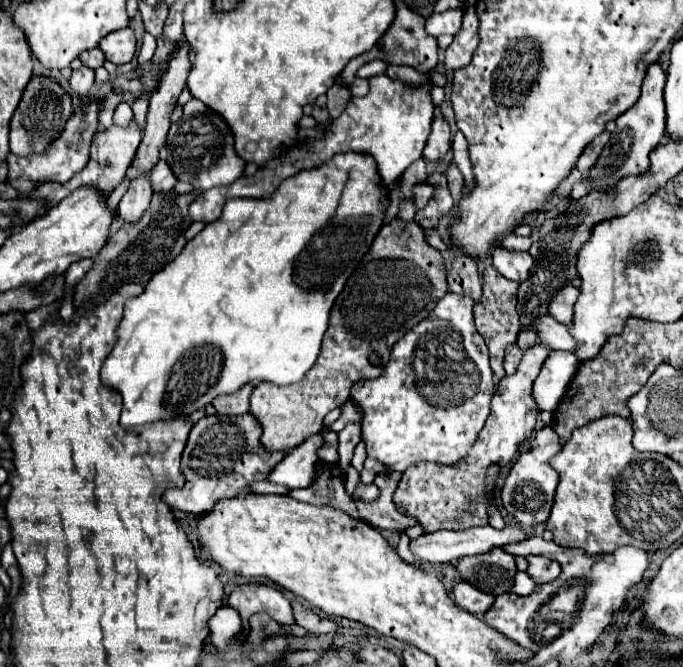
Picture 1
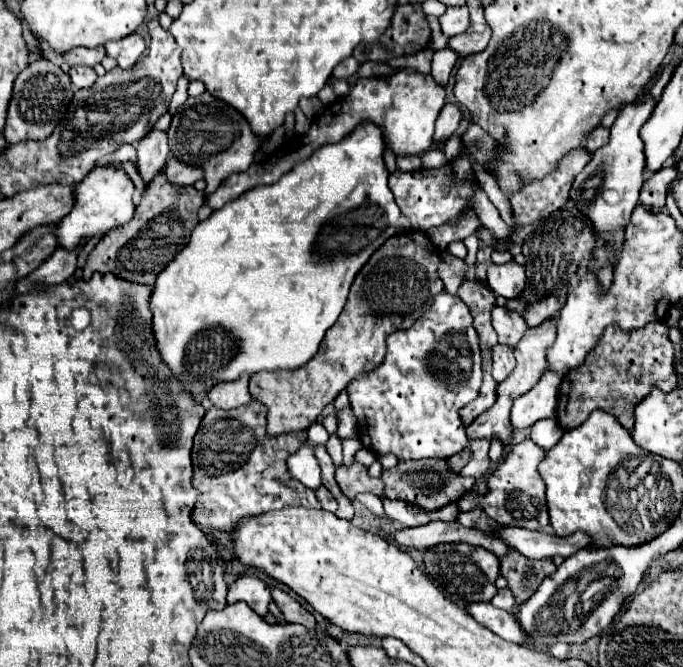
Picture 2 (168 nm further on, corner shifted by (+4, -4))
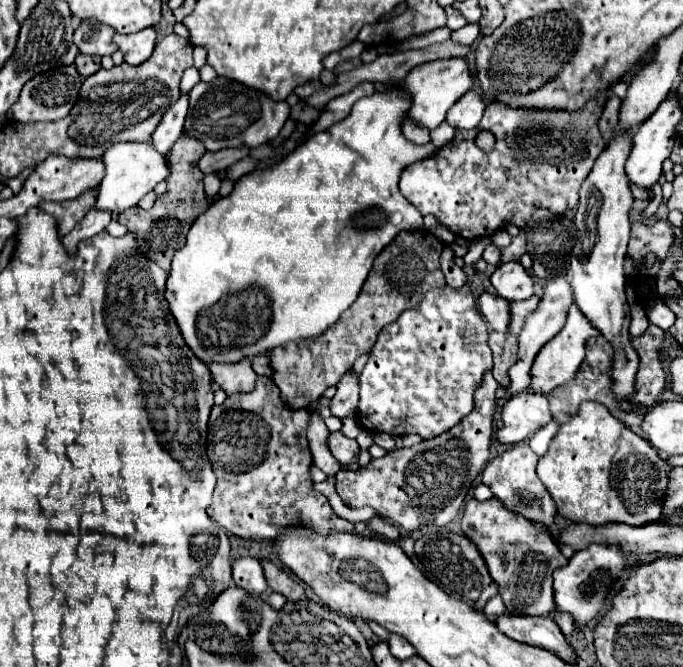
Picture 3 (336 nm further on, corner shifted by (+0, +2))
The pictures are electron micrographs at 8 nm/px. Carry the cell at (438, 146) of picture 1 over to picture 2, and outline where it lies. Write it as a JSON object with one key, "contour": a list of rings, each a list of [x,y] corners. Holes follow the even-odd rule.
{"contour":[[[451,103],[445,105],[443,111],[437,117],[437,123],[435,123],[435,135],[433,135],[435,145],[443,143],[445,139],[449,139],[459,129],[461,121],[463,121],[461,109],[457,105],[451,105]]]}

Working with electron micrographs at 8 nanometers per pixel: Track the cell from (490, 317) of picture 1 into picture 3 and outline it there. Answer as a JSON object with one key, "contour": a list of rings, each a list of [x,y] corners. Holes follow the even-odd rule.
{"contour":[[[487,371],[475,391],[473,411],[443,435],[421,441],[409,449],[391,449],[381,459],[373,459],[361,471],[339,471],[335,475],[337,493],[349,507],[373,507],[381,517],[391,519],[405,531],[421,525],[443,527],[453,521],[465,501],[475,477],[483,471],[493,439],[493,413],[497,407],[497,387],[493,373]]]}

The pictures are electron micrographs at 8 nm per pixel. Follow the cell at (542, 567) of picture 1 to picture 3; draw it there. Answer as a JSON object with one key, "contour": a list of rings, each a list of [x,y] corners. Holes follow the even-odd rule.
{"contour":[[[471,499],[465,505],[463,533],[479,547],[487,561],[489,573],[499,583],[499,595],[505,601],[507,613],[513,615],[549,615],[555,609],[553,603],[553,571],[567,563],[559,545],[545,525],[527,521],[503,507],[501,501],[477,501]]]}

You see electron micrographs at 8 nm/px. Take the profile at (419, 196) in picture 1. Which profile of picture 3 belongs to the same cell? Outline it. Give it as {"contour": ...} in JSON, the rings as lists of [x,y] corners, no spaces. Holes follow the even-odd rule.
{"contour":[[[601,95],[589,101],[581,113],[569,115],[565,111],[519,111],[489,101],[477,129],[457,131],[451,145],[403,169],[399,189],[421,215],[435,215],[443,227],[465,241],[491,237],[507,223],[523,229],[537,209],[565,213],[577,205],[577,191],[605,149],[597,129],[603,103],[605,97]],[[481,129],[495,133],[497,145],[491,153],[483,153],[473,143]]]}

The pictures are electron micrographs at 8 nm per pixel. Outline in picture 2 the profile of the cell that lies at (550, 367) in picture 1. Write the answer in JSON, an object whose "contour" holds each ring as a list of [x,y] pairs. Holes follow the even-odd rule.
{"contour":[[[545,371],[543,379],[539,379],[539,383],[531,391],[515,399],[511,409],[511,425],[515,429],[527,429],[535,425],[539,419],[555,417],[559,383],[561,383],[561,375],[555,375],[553,371]]]}

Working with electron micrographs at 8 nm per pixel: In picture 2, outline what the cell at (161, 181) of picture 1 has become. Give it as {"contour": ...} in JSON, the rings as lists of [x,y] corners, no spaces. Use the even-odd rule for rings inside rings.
{"contour":[[[169,157],[167,165],[165,165],[165,171],[167,171],[167,177],[171,177],[171,181],[179,183],[179,185],[193,185],[195,181],[203,179],[203,169],[201,167],[181,163],[175,157]]]}

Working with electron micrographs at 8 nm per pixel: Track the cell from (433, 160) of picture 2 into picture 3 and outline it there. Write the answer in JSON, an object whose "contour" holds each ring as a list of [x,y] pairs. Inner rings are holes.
{"contour":[[[387,91],[387,93],[375,93],[371,97],[363,97],[361,101],[357,101],[353,105],[353,111],[349,113],[347,119],[335,123],[335,127],[329,127],[327,131],[315,133],[313,137],[309,137],[303,145],[299,145],[293,153],[289,153],[287,157],[283,157],[277,165],[263,169],[263,171],[251,171],[247,175],[243,175],[237,183],[235,189],[211,203],[211,207],[201,213],[193,227],[187,233],[187,243],[183,249],[179,249],[179,253],[175,253],[173,257],[173,265],[167,277],[167,285],[165,285],[165,299],[169,303],[169,311],[175,317],[179,331],[183,333],[183,339],[187,341],[187,347],[195,353],[195,357],[199,357],[199,361],[203,361],[205,365],[211,363],[237,363],[245,357],[255,357],[255,355],[265,355],[271,349],[285,345],[287,341],[307,341],[307,339],[315,339],[319,335],[323,335],[337,319],[339,315],[351,307],[351,303],[357,299],[359,289],[363,285],[363,281],[367,279],[367,273],[371,271],[373,259],[383,251],[385,245],[389,245],[393,241],[393,237],[397,233],[401,233],[403,229],[407,231],[419,231],[423,229],[423,215],[399,193],[399,175],[401,171],[415,163],[421,161],[423,157],[431,157],[431,153],[435,153],[435,145],[415,145],[411,141],[407,141],[401,133],[401,121],[405,119],[409,109],[409,97],[405,93],[399,91]]]}

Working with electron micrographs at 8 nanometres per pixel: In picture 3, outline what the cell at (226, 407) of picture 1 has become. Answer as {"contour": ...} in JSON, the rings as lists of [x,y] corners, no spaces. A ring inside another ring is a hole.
{"contour":[[[243,359],[235,365],[225,365],[225,363],[211,363],[209,365],[213,379],[219,383],[219,387],[227,393],[249,393],[255,389],[257,373],[251,367],[249,359]]]}

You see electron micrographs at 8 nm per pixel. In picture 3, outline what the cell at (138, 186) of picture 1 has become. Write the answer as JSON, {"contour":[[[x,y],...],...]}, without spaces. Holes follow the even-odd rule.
{"contour":[[[181,95],[179,101],[171,105],[167,113],[163,113],[163,121],[159,121],[159,129],[155,129],[155,133],[151,135],[151,145],[159,153],[167,153],[173,147],[173,143],[179,139],[179,135],[183,133],[185,115],[187,115],[187,95]]]}

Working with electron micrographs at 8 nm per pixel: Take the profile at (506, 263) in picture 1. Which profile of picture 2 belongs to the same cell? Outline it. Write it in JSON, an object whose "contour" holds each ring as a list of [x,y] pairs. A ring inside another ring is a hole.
{"contour":[[[515,261],[507,265],[491,263],[487,267],[487,283],[497,295],[505,299],[517,299],[525,289],[525,267]]]}

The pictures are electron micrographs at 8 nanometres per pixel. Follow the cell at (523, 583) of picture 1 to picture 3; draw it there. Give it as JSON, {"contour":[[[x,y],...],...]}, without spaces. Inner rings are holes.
{"contour":[[[499,595],[491,597],[487,603],[485,603],[485,615],[489,615],[489,619],[493,621],[495,617],[499,617],[501,613],[505,613],[505,605],[503,605],[503,599]]]}

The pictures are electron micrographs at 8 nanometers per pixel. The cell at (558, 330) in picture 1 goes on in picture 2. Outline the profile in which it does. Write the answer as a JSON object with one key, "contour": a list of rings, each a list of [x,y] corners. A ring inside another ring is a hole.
{"contour":[[[493,307],[491,321],[493,329],[499,335],[499,343],[509,347],[515,347],[527,331],[527,323],[523,323],[523,317],[515,311],[509,311],[507,307]]]}

